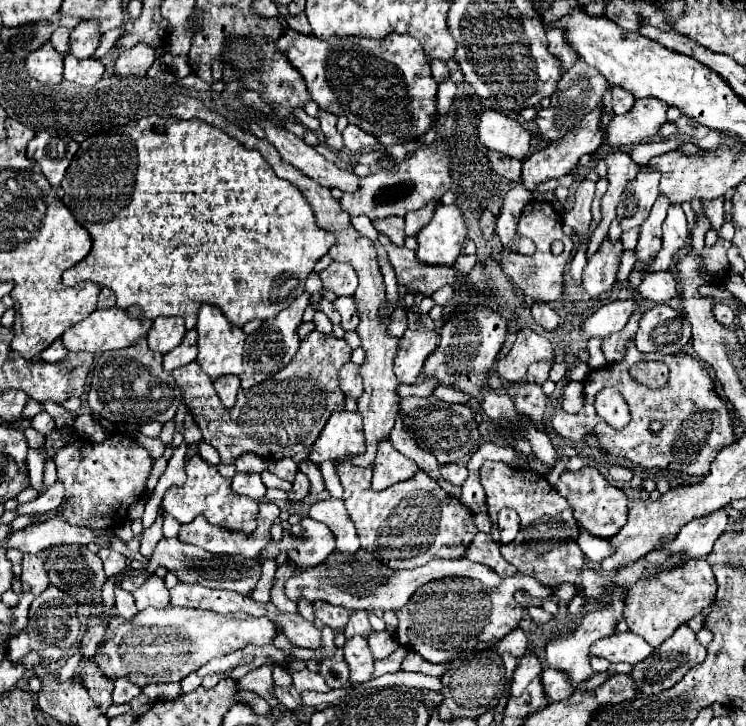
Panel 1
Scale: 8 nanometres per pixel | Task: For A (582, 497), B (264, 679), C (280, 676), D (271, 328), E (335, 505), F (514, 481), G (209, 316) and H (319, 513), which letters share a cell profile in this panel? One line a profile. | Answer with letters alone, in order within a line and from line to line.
A
B
C
D
E H
F
G

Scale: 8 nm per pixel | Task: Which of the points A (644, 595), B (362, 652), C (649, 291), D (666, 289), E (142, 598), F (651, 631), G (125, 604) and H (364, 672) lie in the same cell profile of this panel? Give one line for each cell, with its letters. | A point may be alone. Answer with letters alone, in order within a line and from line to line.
A F
B H
C D
E
G

